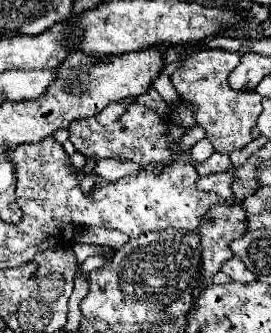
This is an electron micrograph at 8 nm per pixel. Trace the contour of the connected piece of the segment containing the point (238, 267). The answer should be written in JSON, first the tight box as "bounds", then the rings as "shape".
{"bounds":[221,258,255,284],"shape":[[[239,258],[227,260],[227,264],[223,264],[221,272],[225,272],[235,282],[245,282],[247,284],[247,282],[253,282],[255,280],[255,276],[245,268],[245,264]]]}

